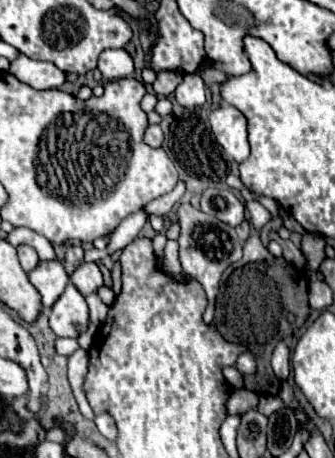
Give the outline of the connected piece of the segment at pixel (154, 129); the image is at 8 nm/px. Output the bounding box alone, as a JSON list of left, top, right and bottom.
[145,125,163,147]

